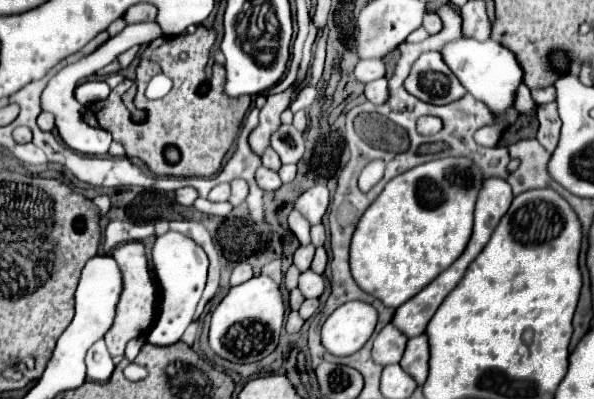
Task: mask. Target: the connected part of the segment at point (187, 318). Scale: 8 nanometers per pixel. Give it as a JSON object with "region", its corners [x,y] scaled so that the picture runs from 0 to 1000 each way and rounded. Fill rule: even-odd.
{"region":[[[281,581],[274,591],[264,591],[254,627],[254,662],[258,662],[264,712],[271,722],[271,752],[268,752],[264,807],[251,827],[247,857],[261,867],[285,867],[285,862],[295,862],[311,832],[311,822],[325,807],[328,767],[345,722],[352,652],[342,622],[332,617],[322,596],[301,581]]]}

